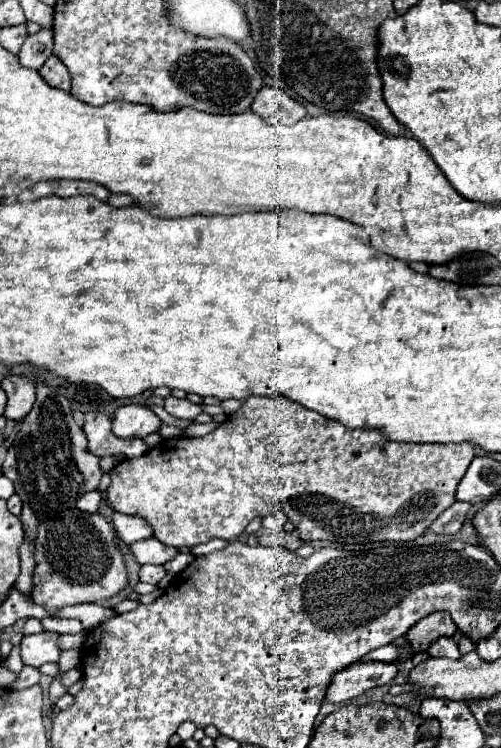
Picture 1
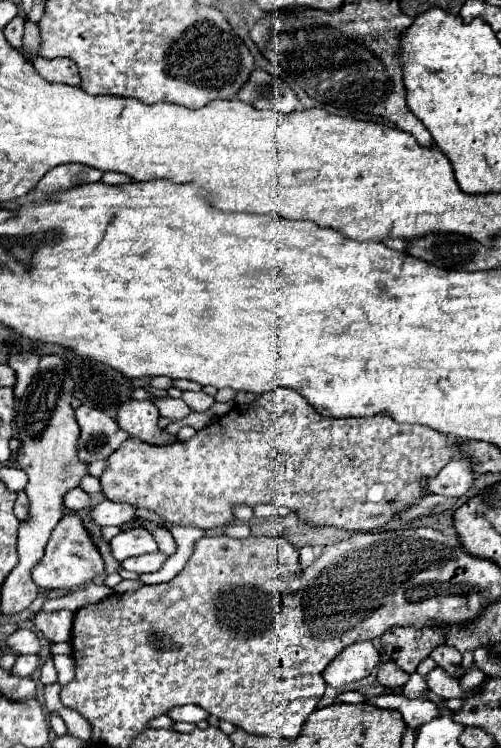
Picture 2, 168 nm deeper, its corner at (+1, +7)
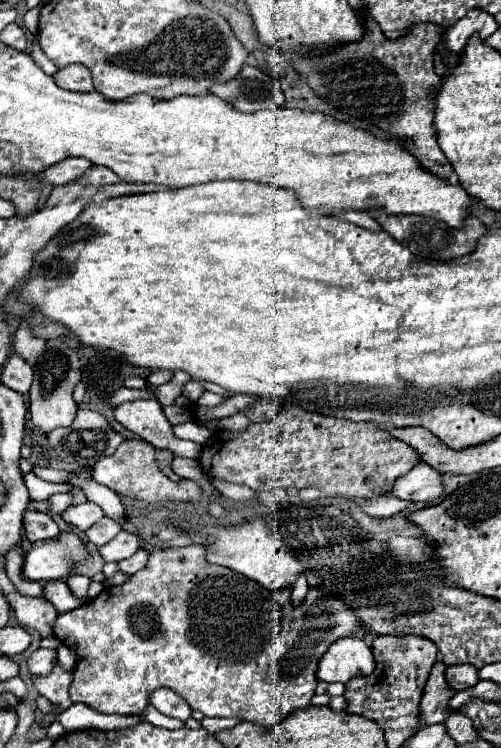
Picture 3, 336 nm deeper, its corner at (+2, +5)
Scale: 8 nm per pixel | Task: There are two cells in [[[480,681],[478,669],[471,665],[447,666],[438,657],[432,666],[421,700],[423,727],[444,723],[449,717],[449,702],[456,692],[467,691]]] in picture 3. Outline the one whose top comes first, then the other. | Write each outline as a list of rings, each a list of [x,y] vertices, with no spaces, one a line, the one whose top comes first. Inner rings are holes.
[[[438,657],[432,666],[421,700],[421,721],[423,727],[444,723],[449,717],[449,702],[456,692],[446,680],[447,665]]]
[[[471,665],[447,666],[446,680],[455,692],[467,691],[480,681],[478,669]]]

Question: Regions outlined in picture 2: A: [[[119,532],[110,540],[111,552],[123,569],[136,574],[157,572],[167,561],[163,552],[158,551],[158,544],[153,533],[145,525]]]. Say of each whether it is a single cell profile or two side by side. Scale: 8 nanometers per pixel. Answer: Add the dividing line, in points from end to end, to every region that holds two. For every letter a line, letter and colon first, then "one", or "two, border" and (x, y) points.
A: two, border (157, 551), (126, 557), (119, 562)

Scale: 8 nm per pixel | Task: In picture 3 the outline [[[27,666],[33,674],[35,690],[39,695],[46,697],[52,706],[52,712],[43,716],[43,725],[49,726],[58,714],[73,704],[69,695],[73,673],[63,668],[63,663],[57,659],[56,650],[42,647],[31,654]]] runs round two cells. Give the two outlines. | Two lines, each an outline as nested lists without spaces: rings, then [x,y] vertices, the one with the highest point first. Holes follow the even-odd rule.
[[[41,647],[28,658],[27,666],[33,675],[45,675],[52,670],[55,659],[57,659],[56,650]]]
[[[55,659],[52,670],[45,675],[33,675],[32,682],[39,695],[46,697],[52,706],[52,712],[43,716],[43,725],[49,726],[58,714],[73,704],[69,695],[73,673],[65,670],[63,663]]]

